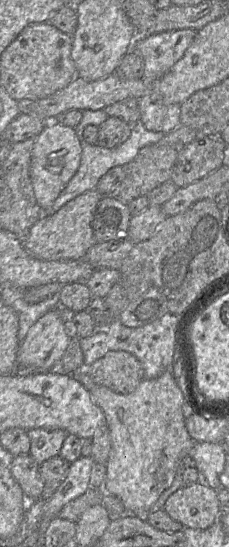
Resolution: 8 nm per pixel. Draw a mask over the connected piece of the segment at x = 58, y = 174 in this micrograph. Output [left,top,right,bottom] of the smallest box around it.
[30,121,82,209]

